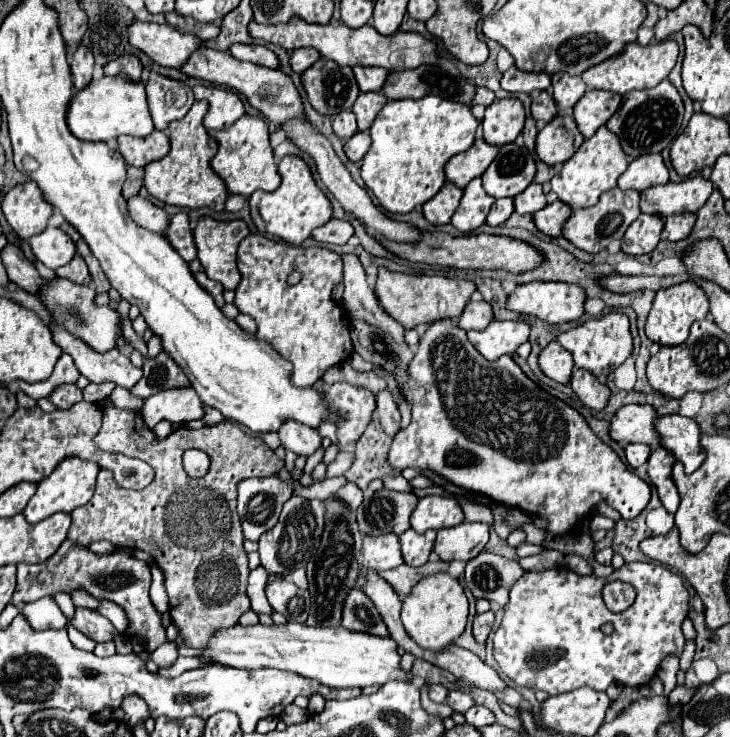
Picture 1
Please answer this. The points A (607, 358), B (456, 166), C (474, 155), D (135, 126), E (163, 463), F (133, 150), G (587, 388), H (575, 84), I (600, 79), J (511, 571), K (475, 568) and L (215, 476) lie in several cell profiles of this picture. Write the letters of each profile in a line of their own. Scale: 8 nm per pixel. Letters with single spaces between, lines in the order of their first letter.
A
B C
D
E L
F
G
H
I
J K

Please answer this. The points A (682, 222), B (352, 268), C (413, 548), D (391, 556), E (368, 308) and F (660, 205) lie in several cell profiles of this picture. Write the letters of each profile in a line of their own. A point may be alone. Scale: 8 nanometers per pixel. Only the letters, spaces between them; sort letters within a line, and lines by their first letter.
A
B E
C
D
F

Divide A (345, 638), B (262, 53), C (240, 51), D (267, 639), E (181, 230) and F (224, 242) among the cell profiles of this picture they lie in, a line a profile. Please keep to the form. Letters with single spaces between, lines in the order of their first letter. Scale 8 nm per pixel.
A D
B C
E
F

